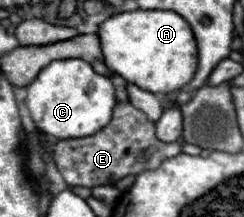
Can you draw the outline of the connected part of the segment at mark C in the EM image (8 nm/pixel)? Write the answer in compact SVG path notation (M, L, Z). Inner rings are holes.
M82 59L52 61L38 73L38 77L26 89L26 107L30 109L32 121L42 133L56 141L94 135L110 123L112 109L116 105L112 81L96 73Z

